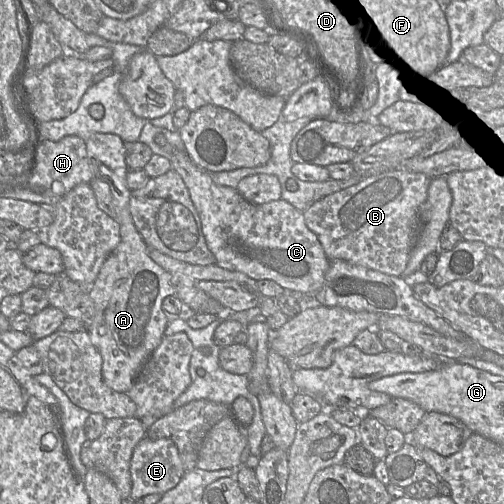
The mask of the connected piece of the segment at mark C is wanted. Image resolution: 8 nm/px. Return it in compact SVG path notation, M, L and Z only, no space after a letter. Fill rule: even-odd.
M157 134L155 142L170 153L171 167L181 176L189 191L216 264L242 272L255 281L273 280L285 291L303 295L304 304L311 300L309 297L324 284L330 260L316 234L307 227L303 213L283 199L265 204L249 203L237 189L214 183L209 172L195 164L186 151L174 149L164 134Z

